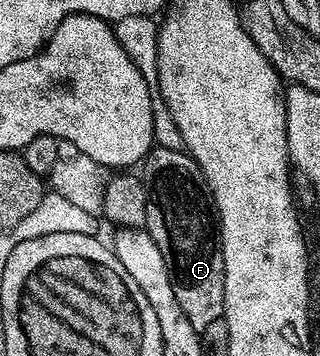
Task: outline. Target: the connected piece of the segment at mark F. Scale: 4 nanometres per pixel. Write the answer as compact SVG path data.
M154 146L146 155L143 156L143 162L139 167L139 178L143 186L145 186L145 191L149 196L147 197L147 221L144 225L144 230L148 231L149 236L151 237L151 241L155 241L155 245L159 245L159 253L163 253L163 261L167 265L167 273L171 277L171 289L175 289L175 298L179 300L179 306L183 309L183 313L187 313L187 321L191 321L191 325L195 325L195 329L200 333L203 329L207 329L207 325L211 325L211 321L215 321L216 319L222 318L225 313L225 266L223 265L223 253L221 252L221 240L219 238L219 224L217 222L217 217L214 211L214 208L211 206L211 199L209 196L209 187L205 184L205 178L203 177L203 173L199 169L199 165L194 161L193 158L190 157L184 150L175 150L169 148L163 148Z

